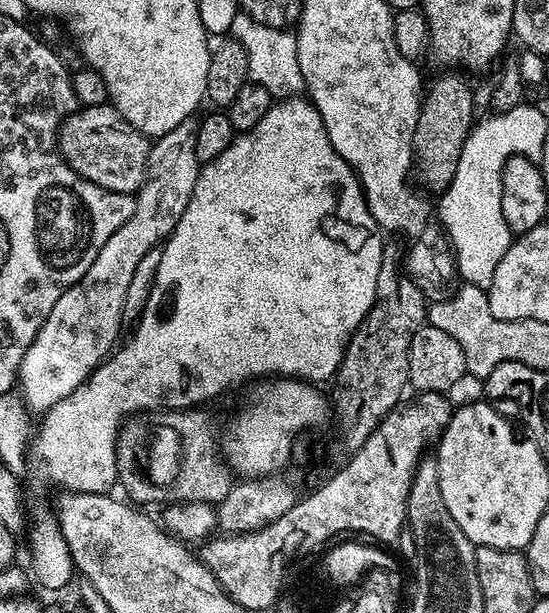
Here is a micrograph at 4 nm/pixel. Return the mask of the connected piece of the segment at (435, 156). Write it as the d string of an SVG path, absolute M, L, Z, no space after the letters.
M446 71L430 87L422 100L420 119L414 136L416 167L423 181L436 193L440 193L452 181L460 161L467 135L474 126L474 92L471 82L467 82L456 71Z

